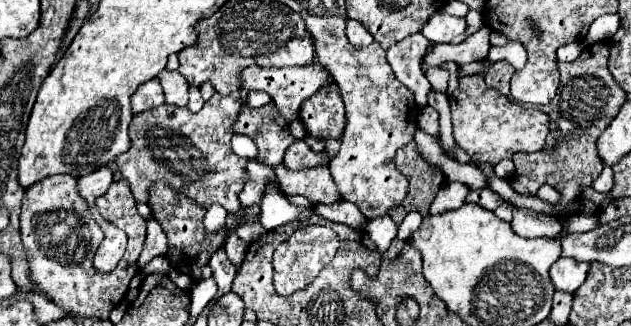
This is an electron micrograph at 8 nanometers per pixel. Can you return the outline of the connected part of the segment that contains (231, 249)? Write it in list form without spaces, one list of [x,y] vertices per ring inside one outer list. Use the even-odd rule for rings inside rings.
[[[228,214],[228,242],[226,242],[226,246],[224,246],[224,250],[226,250],[226,254],[228,254],[228,258],[234,262],[234,266],[238,268],[238,264],[242,264],[242,260],[244,260],[244,256],[246,256],[246,250],[248,250],[248,244],[242,240],[242,238],[238,238],[235,232],[236,222],[232,214]]]

